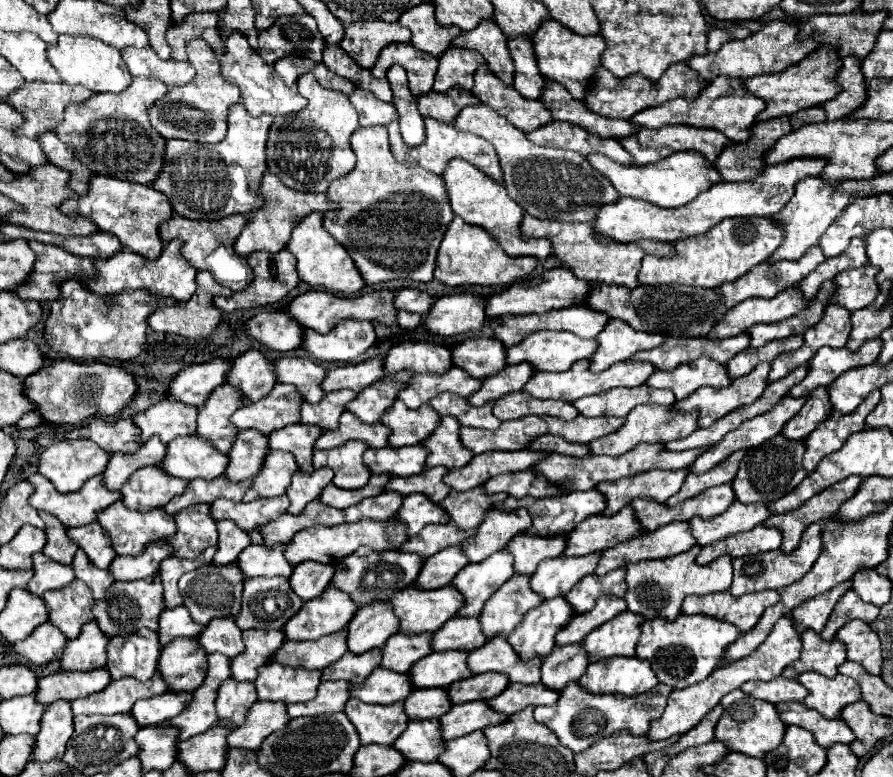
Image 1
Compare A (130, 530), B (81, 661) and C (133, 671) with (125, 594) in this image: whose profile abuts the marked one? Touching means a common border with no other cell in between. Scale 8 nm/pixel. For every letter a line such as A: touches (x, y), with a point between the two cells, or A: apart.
A: apart
B: touches (101, 630)
C: touches (134, 632)

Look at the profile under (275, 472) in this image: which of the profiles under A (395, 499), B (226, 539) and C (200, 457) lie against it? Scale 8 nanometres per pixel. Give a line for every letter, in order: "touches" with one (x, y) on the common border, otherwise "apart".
A: apart
B: apart
C: apart

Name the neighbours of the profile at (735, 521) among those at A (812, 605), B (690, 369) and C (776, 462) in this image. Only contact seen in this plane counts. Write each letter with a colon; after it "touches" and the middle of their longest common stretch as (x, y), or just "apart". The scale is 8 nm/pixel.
A: apart
B: apart
C: touches (751, 503)

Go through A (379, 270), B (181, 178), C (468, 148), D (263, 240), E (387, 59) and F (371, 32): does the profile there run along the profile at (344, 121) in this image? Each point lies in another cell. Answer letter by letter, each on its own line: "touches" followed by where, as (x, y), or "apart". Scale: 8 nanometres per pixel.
A: touches (355, 160)
B: touches (265, 144)
C: apart
D: touches (292, 187)
E: apart
F: apart

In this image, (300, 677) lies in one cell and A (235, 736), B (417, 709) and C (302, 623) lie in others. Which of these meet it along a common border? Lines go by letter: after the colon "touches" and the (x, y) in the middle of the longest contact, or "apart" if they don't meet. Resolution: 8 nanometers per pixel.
A: touches (273, 701)
B: apart
C: apart

